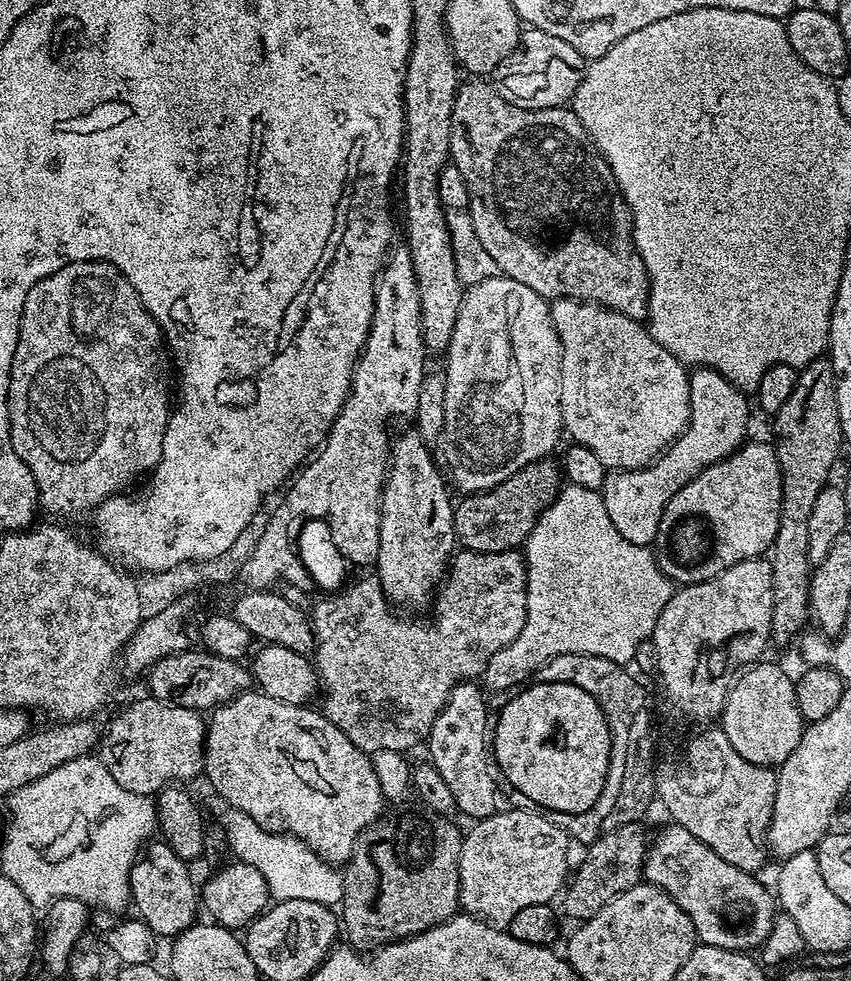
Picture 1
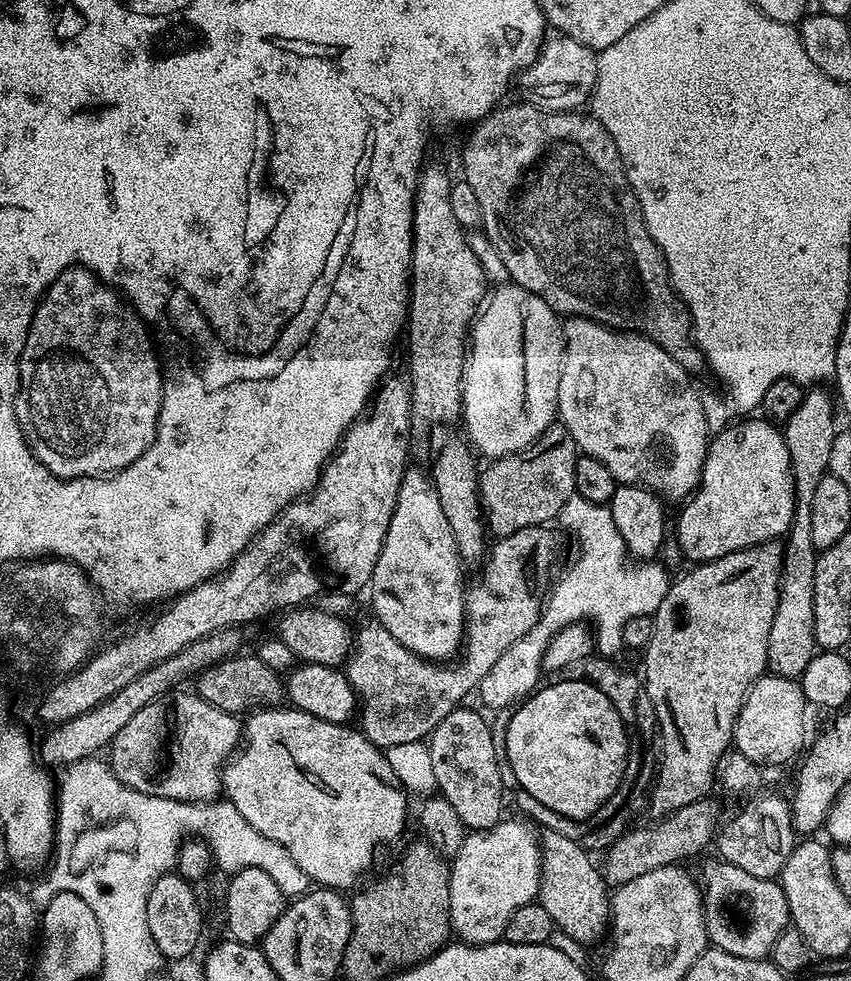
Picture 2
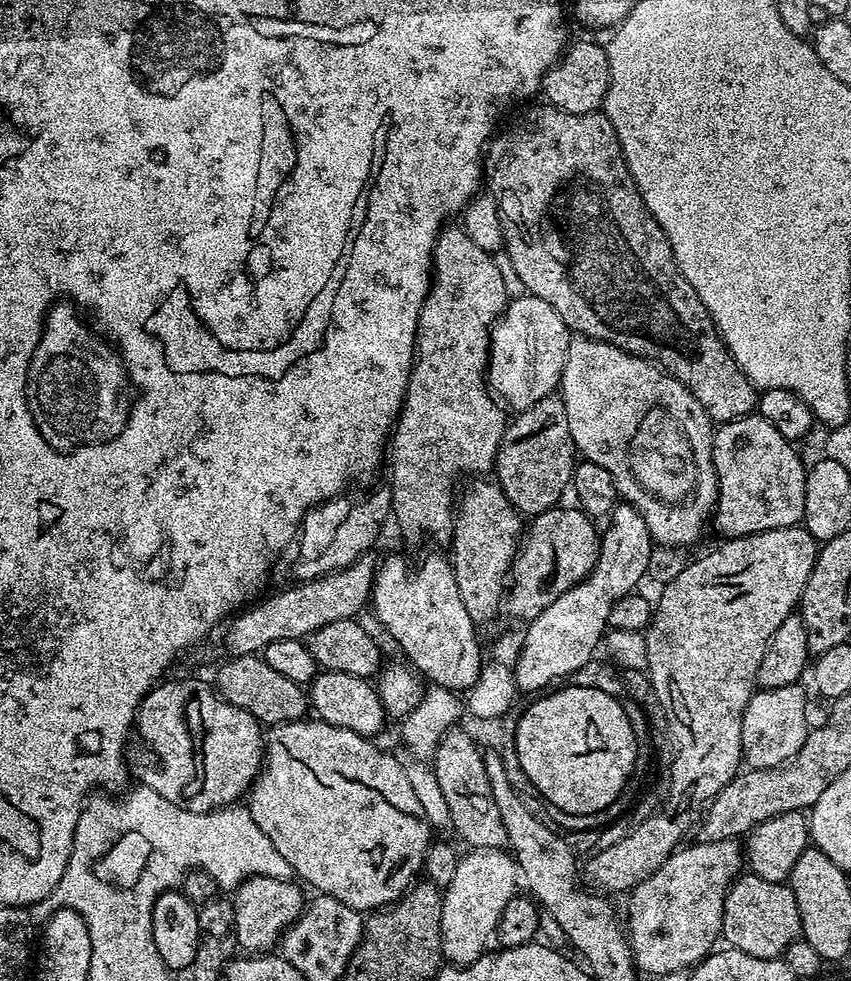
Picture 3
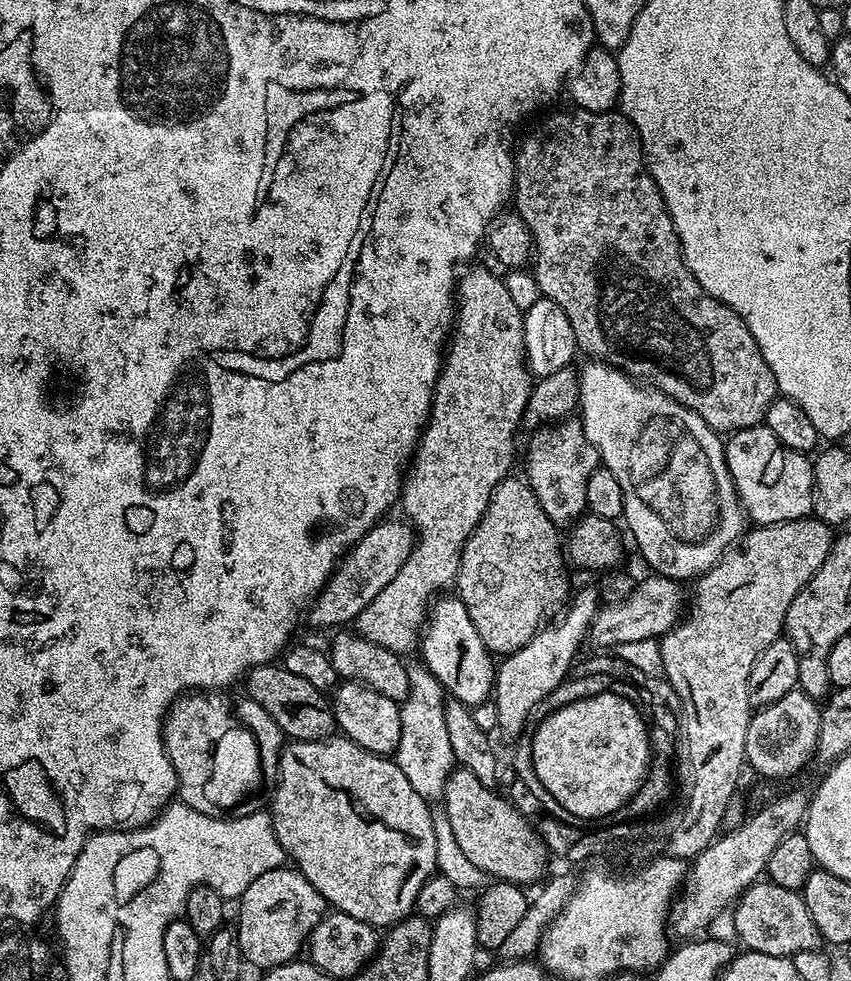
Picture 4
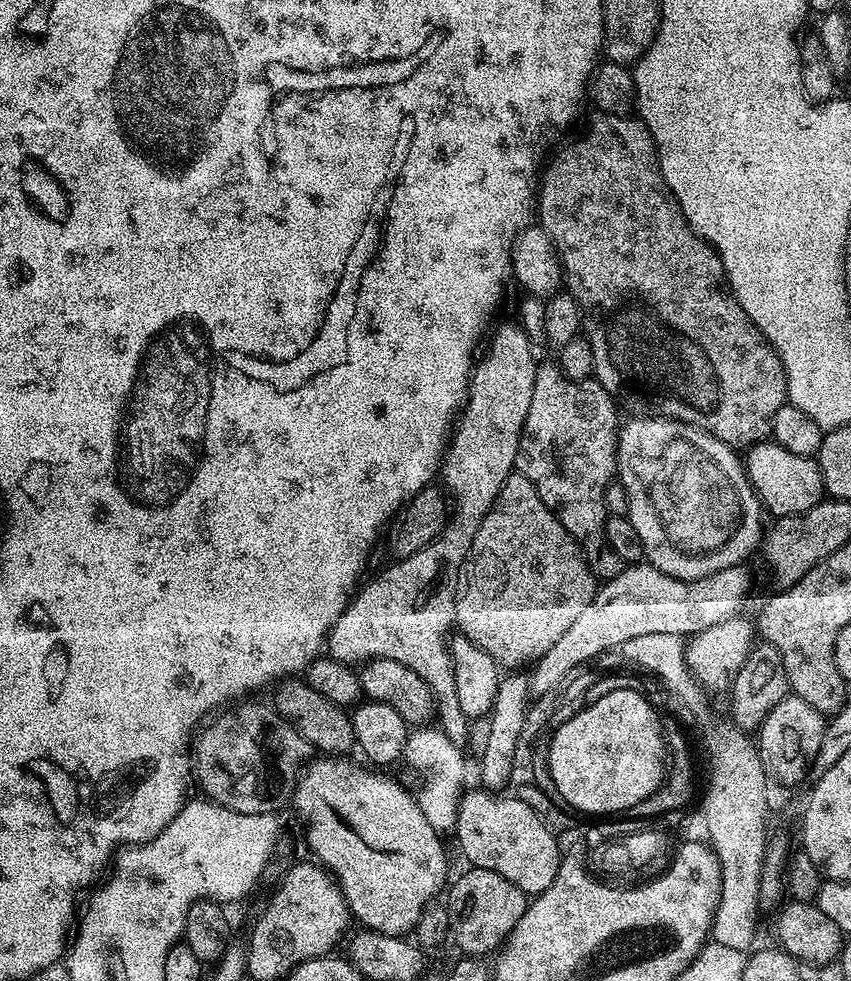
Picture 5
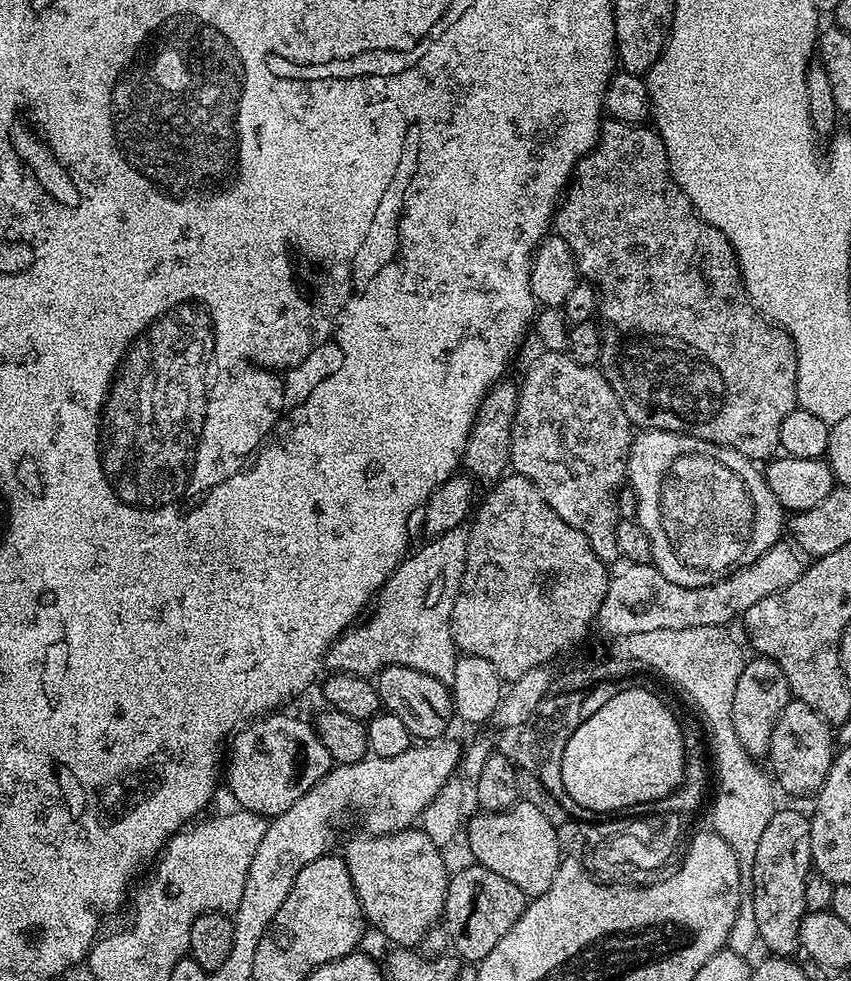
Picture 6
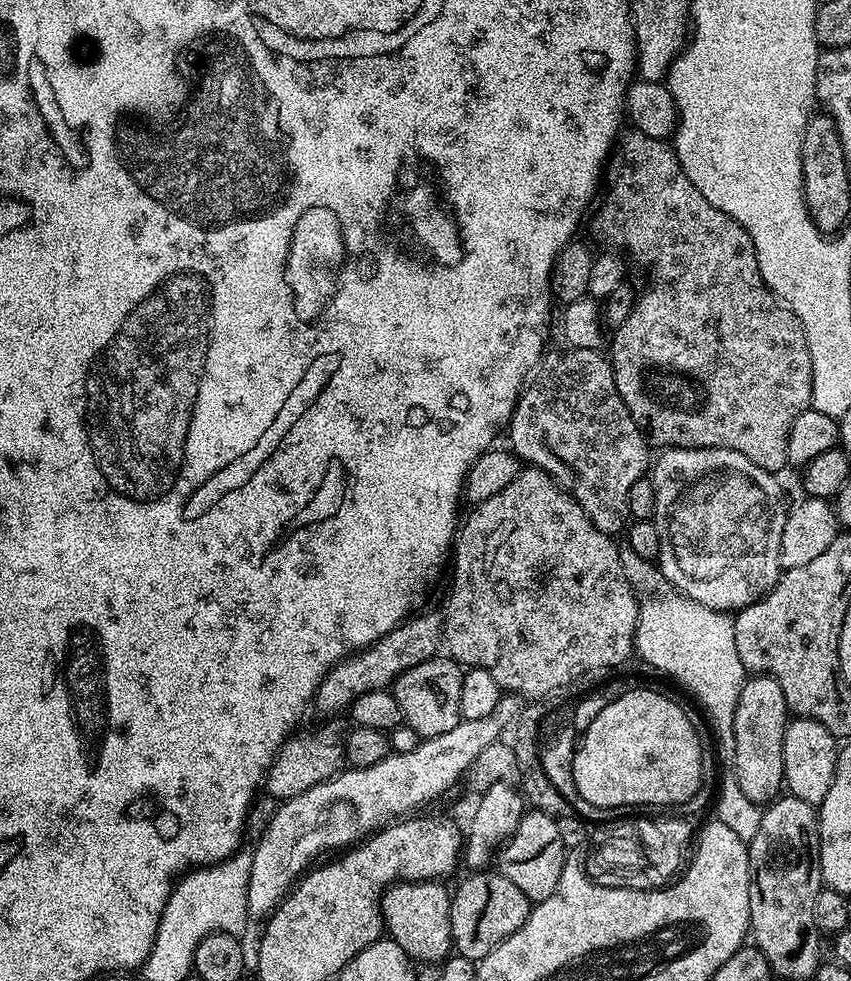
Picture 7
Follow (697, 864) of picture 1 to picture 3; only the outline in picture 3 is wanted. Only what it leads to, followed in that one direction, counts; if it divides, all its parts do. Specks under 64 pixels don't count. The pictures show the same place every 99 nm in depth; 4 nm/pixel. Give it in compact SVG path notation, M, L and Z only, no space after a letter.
M741 874L731 884L726 894L724 913L722 914L722 936L729 945L746 954L754 954L754 958L774 960L783 957L784 952L800 936L800 919L798 918L798 902L794 902L794 894L787 883L775 884L766 882L766 878L758 878L751 874Z

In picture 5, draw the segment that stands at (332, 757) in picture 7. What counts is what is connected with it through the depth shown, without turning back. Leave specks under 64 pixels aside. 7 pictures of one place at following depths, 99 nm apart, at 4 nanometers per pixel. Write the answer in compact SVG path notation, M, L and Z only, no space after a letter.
M240 702L232 706L237 708L224 710L229 712L221 711L221 716L213 724L205 723L199 729L200 737L198 732L190 752L194 761L194 780L200 783L204 791L201 793L219 808L234 810L238 814L276 814L283 804L287 805L291 801L302 767L313 755L314 749L306 742L306 738L302 738L302 734L298 734L298 730L294 730L294 726L290 726L290 722L277 714L275 707L244 703L248 702Z

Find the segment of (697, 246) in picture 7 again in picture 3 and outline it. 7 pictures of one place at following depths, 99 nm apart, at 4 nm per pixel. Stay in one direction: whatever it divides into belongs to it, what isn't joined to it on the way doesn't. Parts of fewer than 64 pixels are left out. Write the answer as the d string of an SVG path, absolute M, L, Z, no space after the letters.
M543 107L534 109L529 116L522 117L517 124L510 125L501 136L499 133L489 143L482 160L482 168L487 179L488 176L492 179L491 195L495 196L498 202L500 221L504 231L503 251L507 252L515 267L515 273L522 278L527 295L542 298L542 302L550 302L558 318L562 318L562 322L568 327L569 333L587 336L589 340L601 340L610 346L618 346L618 350L633 352L635 356L641 356L644 360L659 364L664 371L678 378L678 382L682 382L682 386L686 386L686 390L690 390L690 394L694 394L698 402L702 402L709 420L723 422L753 415L758 404L758 389L748 380L746 374L738 366L738 362L728 352L727 346L724 345L724 341L720 339L716 331L716 323L712 321L712 315L706 310L706 306L702 306L702 298L694 294L694 286L690 286L690 282L686 282L686 278L678 270L672 253L672 243L666 238L662 226L658 226L658 222L650 214L646 202L642 202L642 194L626 166L620 151L620 139L610 118L600 110L586 114L570 114L560 108Z

